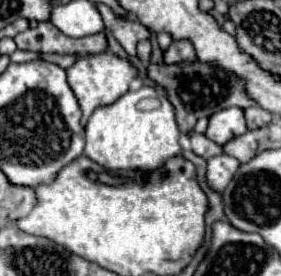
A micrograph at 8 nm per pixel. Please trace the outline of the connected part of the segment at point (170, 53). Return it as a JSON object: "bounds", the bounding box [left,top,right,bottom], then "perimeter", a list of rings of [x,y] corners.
{"bounds":[164,40,196,64],"perimeter":[[[182,40],[182,42],[172,42],[172,46],[164,52],[164,62],[166,64],[186,64],[186,62],[194,62],[196,54],[190,42]]]}

